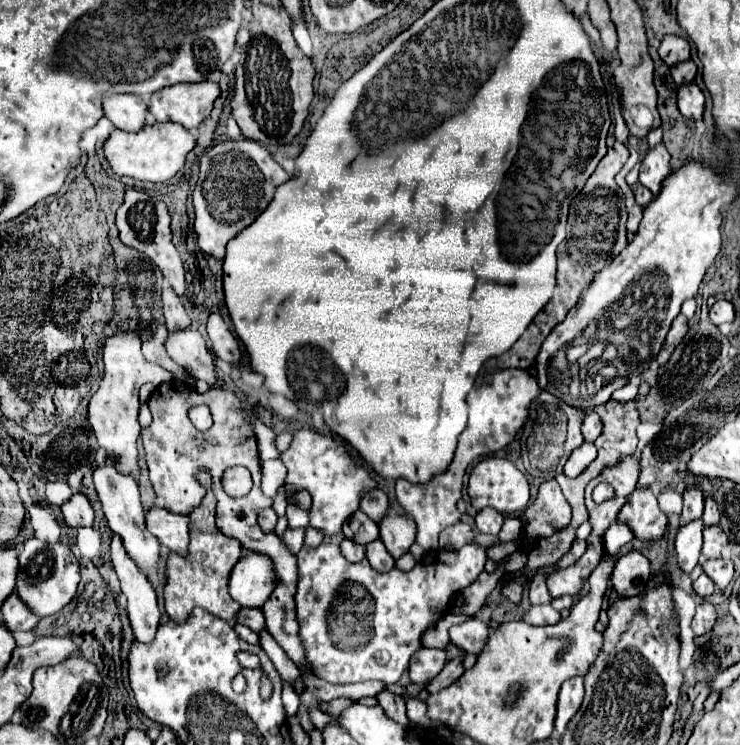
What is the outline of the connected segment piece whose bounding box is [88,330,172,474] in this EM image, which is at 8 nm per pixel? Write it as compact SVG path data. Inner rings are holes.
M136 330L128 332L116 332L110 336L102 346L102 360L104 360L104 376L100 380L100 388L92 396L88 404L88 420L90 426L98 438L100 448L106 450L106 454L114 454L120 460L122 472L134 472L138 470L138 450L136 442L140 436L140 424L138 424L138 390L146 382L154 382L160 386L162 382L170 382L172 374L156 364L150 364L144 360L140 352L140 334Z

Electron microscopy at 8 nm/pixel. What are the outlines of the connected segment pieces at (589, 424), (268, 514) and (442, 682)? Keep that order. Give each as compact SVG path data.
M588 412L586 418L584 418L584 424L582 424L582 434L584 434L584 440L586 442L594 442L602 432L602 422L598 418L596 412Z
M264 508L264 510L258 514L258 524L260 524L260 528L262 528L264 532L272 532L274 526L276 526L276 520L278 520L278 516L276 516L276 512L274 512L272 508Z
M456 656L456 658L452 658L450 662L446 662L446 666L442 668L442 672L440 672L430 684L426 684L426 690L428 690L430 694L436 694L436 692L440 692L442 688L450 686L454 680L458 680L460 674L464 672L464 668L462 668L462 658L464 658L464 656Z

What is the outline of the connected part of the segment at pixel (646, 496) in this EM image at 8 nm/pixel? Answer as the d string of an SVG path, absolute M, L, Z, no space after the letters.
M634 490L618 512L616 522L628 524L634 532L634 538L640 542L662 540L668 524L666 514L658 508L652 490Z

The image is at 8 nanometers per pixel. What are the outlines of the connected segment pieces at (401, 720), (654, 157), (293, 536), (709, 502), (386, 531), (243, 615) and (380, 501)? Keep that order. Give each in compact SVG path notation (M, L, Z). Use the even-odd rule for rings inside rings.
M384 690L384 692L380 692L376 698L378 698L380 706L386 710L386 714L388 714L394 722L398 722L398 724L402 724L402 726L410 726L408 716L406 716L406 708L404 708L404 698L402 698L402 696Z
M660 142L654 148L646 150L646 156L640 162L640 182L648 190L652 190L652 194L658 194L660 184L668 174L670 174L670 154L664 142Z
M296 528L296 530L286 530L282 534L282 542L288 550L292 550L292 554L298 554L302 550L302 542L304 542L304 528Z
M706 498L706 506L704 506L704 516L702 516L704 524L706 526L712 526L712 524L718 524L720 520L720 512L718 512L718 506L712 498Z
M384 516L378 522L378 528L380 540L394 558L400 558L404 552L408 552L410 544L414 542L416 522L408 516Z
M240 610L238 616L236 616L236 624L244 624L254 632L262 630L262 626L264 626L262 610Z
M378 488L368 490L360 498L360 510L374 522L378 522L386 514L386 508L388 508L388 496Z

